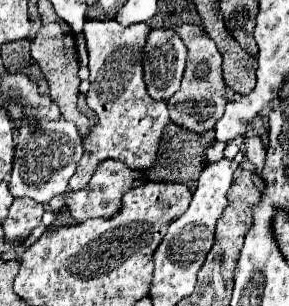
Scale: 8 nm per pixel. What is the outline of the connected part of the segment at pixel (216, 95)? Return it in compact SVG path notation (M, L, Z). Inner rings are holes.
M184 23L184 25L178 25L174 31L184 41L188 49L188 59L186 59L186 71L184 71L180 89L168 99L170 119L178 123L180 127L186 127L196 133L204 133L214 129L214 123L224 115L224 107L226 107L226 101L222 97L226 87L222 77L222 55L216 49L214 41L204 33L204 29Z

